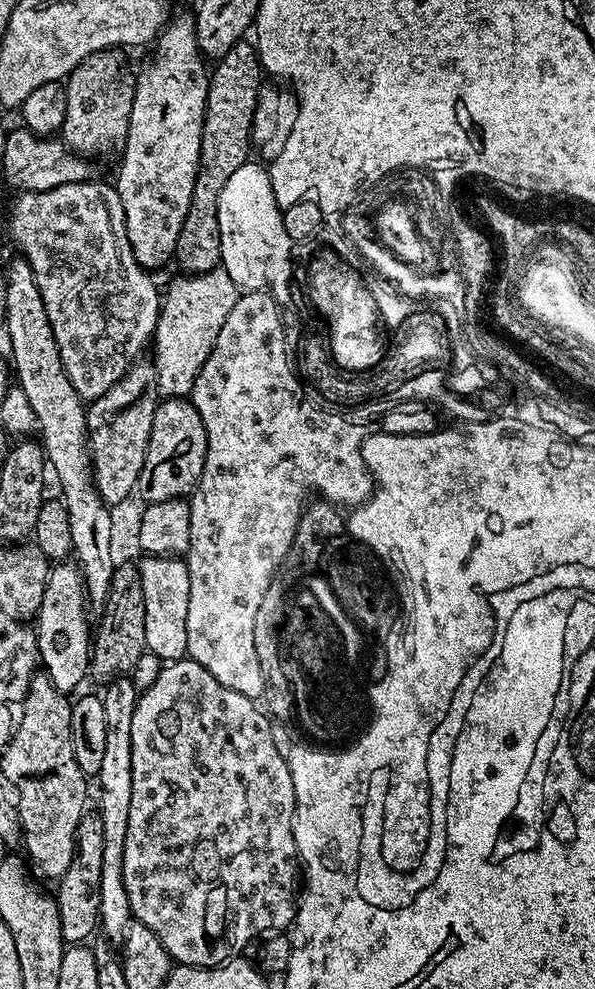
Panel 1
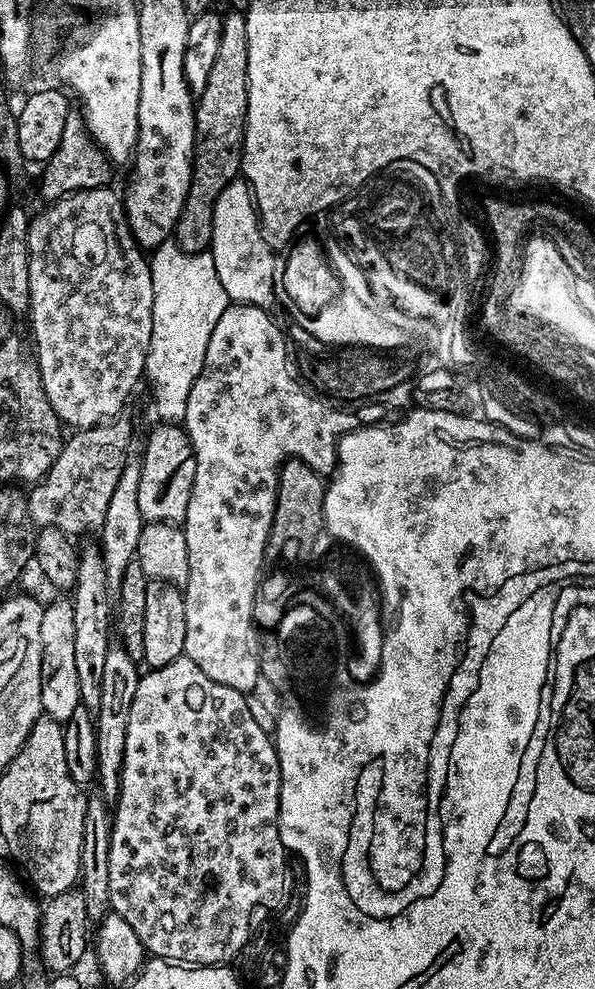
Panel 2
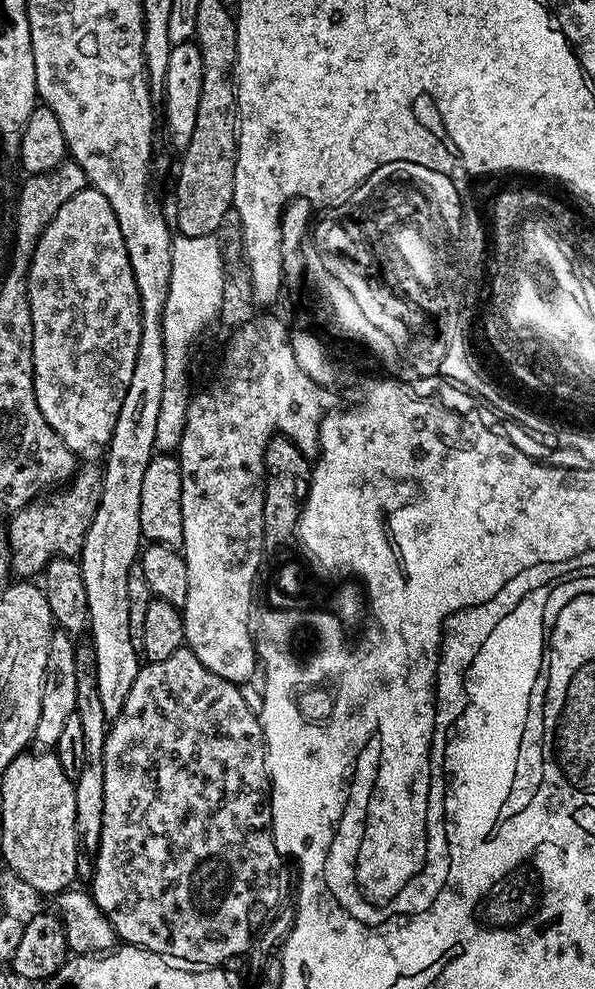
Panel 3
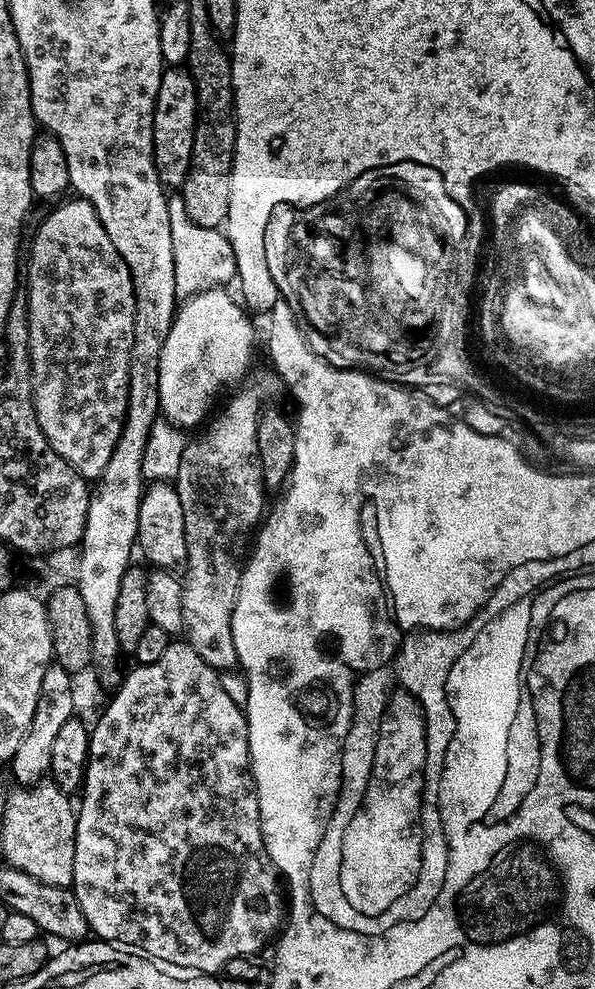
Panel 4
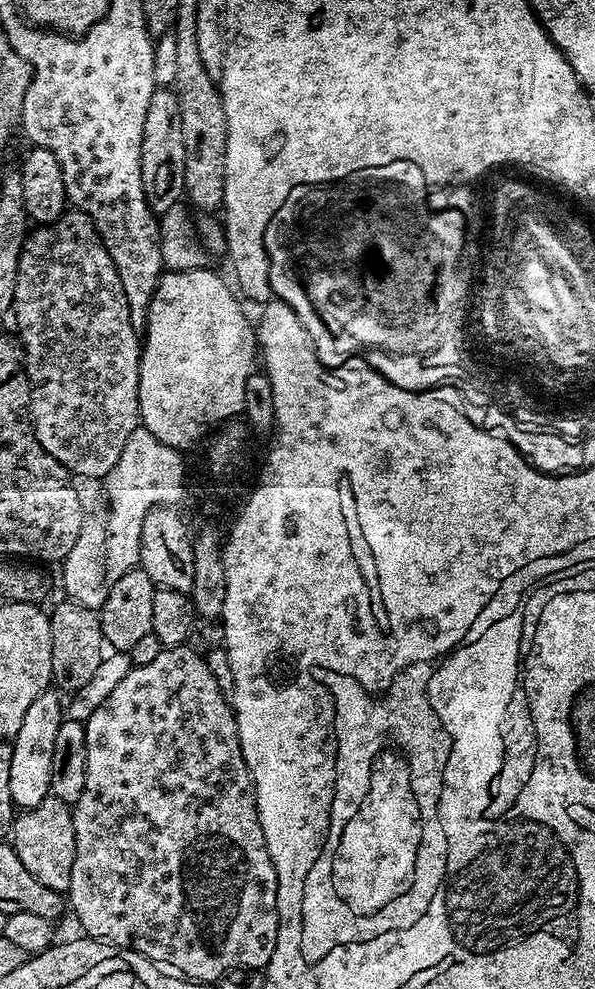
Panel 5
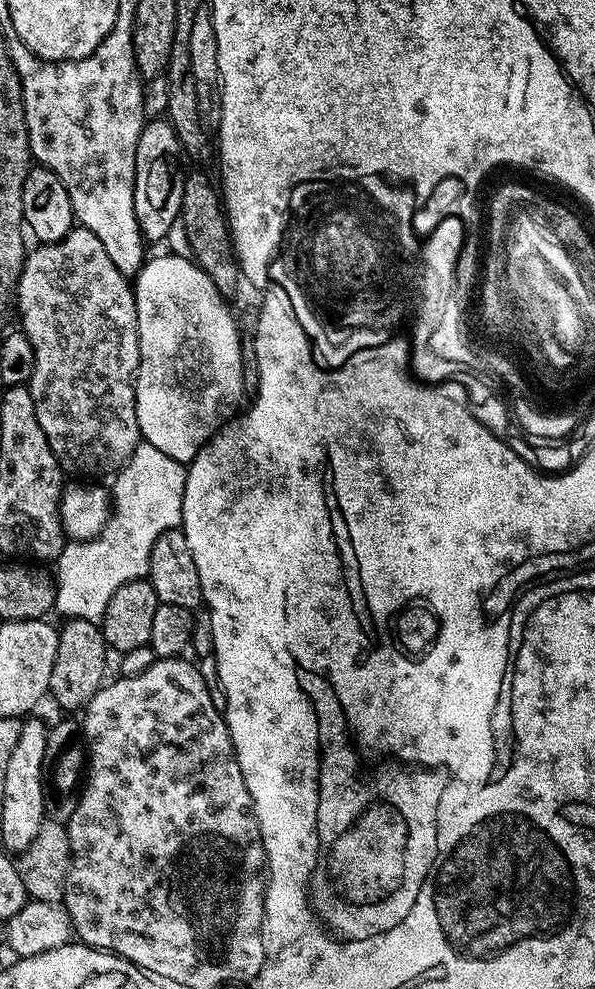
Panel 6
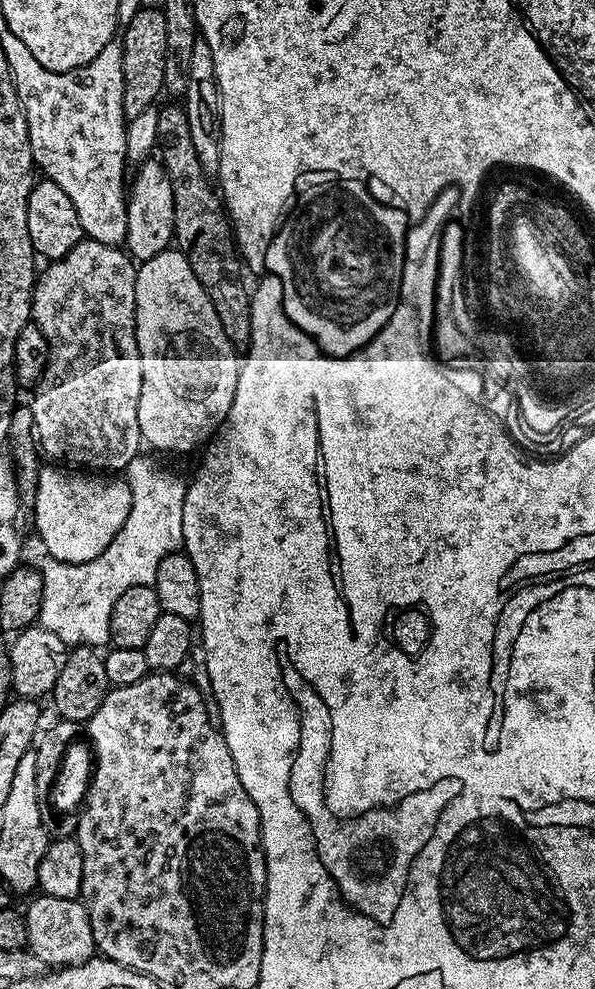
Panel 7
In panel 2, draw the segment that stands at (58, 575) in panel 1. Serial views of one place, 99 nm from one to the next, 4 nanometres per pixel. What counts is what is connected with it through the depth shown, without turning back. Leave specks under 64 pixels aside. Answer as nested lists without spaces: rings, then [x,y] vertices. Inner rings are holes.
[[[71,599],[45,603],[42,614],[42,662],[40,663],[40,707],[51,720],[66,722],[82,707],[78,690],[78,670],[74,666],[74,610]]]

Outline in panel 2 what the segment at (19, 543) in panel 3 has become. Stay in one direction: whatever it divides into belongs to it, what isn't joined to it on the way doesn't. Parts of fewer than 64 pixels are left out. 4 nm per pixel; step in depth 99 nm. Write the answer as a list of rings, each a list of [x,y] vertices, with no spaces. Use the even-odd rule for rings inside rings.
[[[120,418],[115,422],[96,424],[93,428],[81,428],[71,435],[65,439],[64,449],[54,466],[27,493],[27,499],[33,525],[56,528],[76,538],[78,534],[103,527],[106,506],[110,506],[114,486],[118,486],[118,478],[122,478],[122,470],[130,459],[128,447],[132,444],[132,428]]]

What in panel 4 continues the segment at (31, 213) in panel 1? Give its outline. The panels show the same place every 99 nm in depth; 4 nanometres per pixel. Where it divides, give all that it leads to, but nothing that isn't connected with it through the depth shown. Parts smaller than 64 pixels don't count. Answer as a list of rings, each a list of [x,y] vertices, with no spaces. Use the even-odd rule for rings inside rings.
[[[79,198],[65,199],[36,228],[36,237],[31,237],[32,261],[26,264],[26,291],[28,294],[28,329],[30,330],[30,358],[32,359],[32,401],[36,407],[38,426],[42,434],[46,434],[46,442],[57,454],[70,465],[75,472],[89,482],[100,479],[102,470],[106,470],[106,462],[110,462],[110,454],[114,454],[114,446],[122,434],[122,426],[128,409],[128,383],[130,382],[130,350],[134,346],[134,286],[130,278],[130,270],[126,262],[120,259],[118,250],[114,250],[114,242],[110,242],[110,234],[106,234],[106,226],[98,218],[94,206]]]

